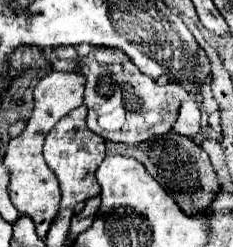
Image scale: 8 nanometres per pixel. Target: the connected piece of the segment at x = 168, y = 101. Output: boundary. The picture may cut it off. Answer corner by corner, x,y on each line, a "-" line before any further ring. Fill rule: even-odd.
72,46
56,48
60,58
80,60
80,74
86,76
86,96
84,104
88,108
86,124
92,132
100,134
104,140
122,142
122,144
140,144
154,136
164,136
172,130
180,104
188,98
188,92
178,84
158,86
150,76
144,76
122,50
116,48
98,48
88,56
80,58
-
104,112
124,112
124,120
118,128
106,130
100,126
98,116

